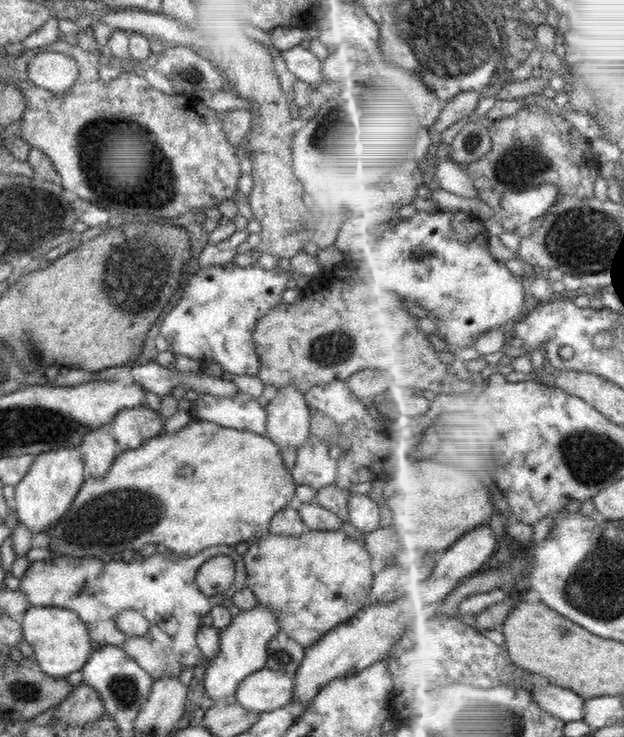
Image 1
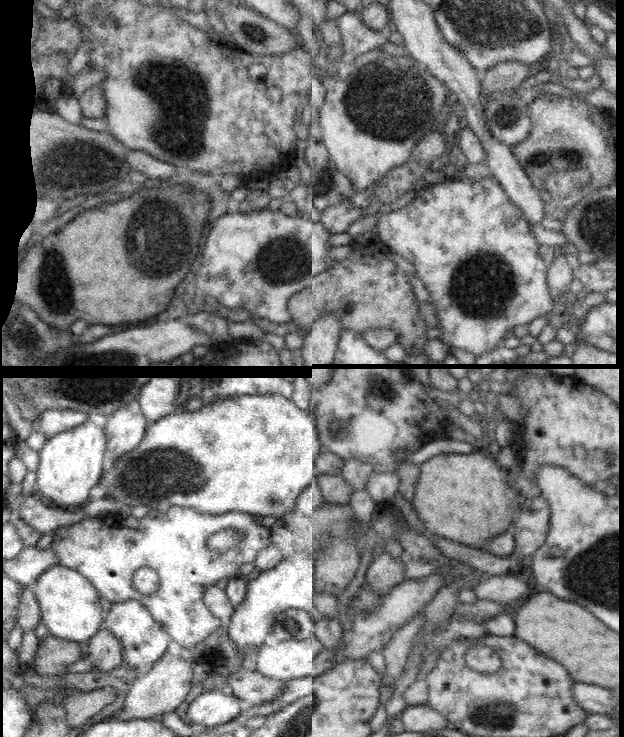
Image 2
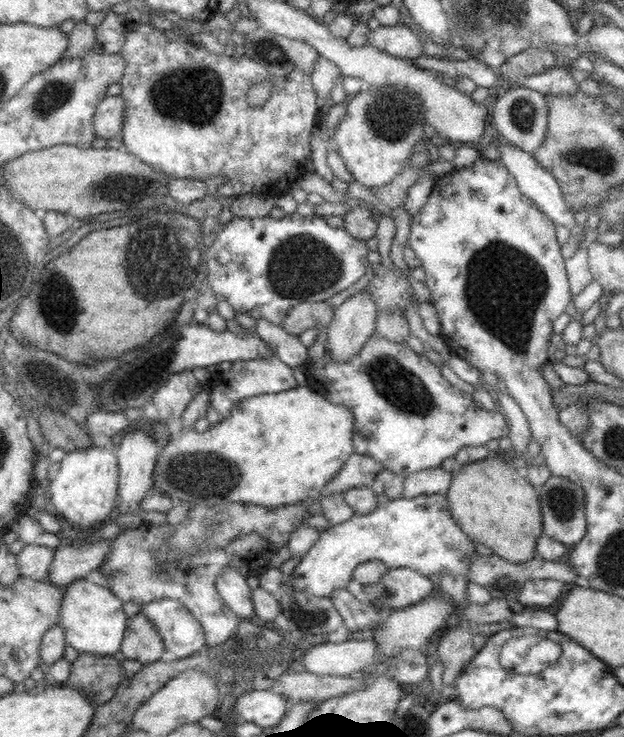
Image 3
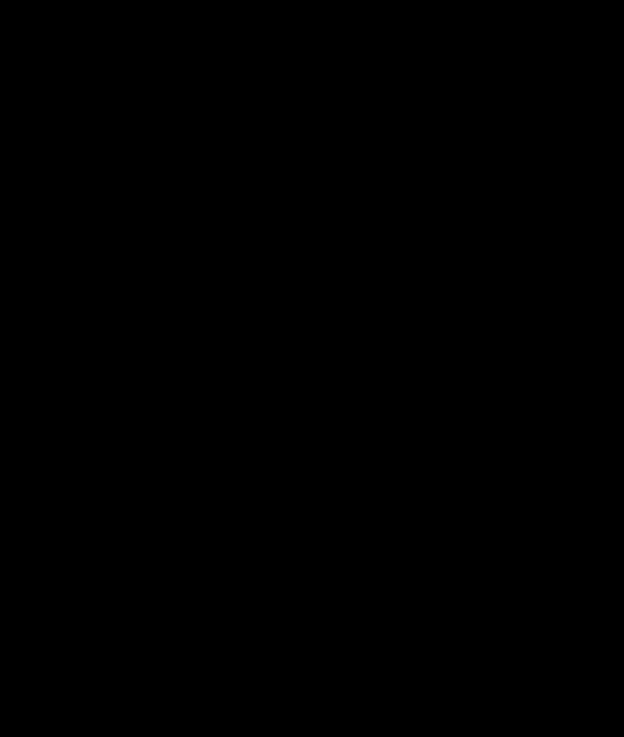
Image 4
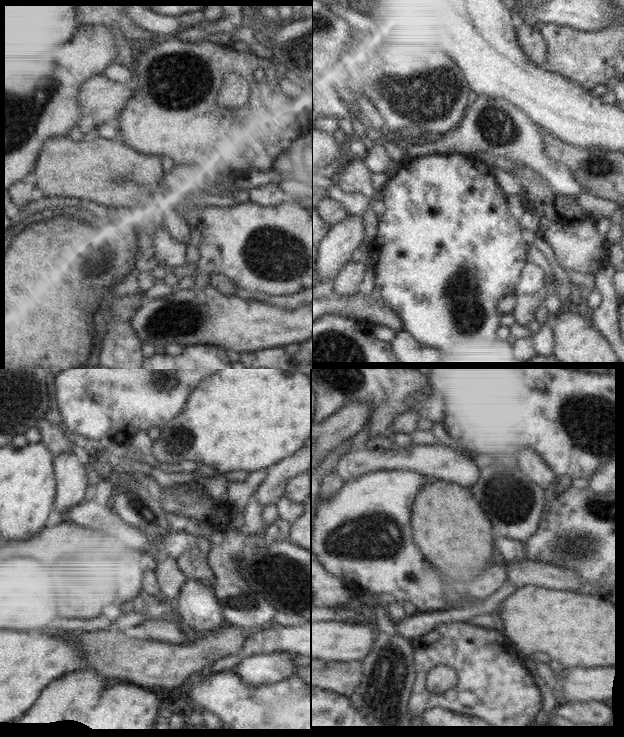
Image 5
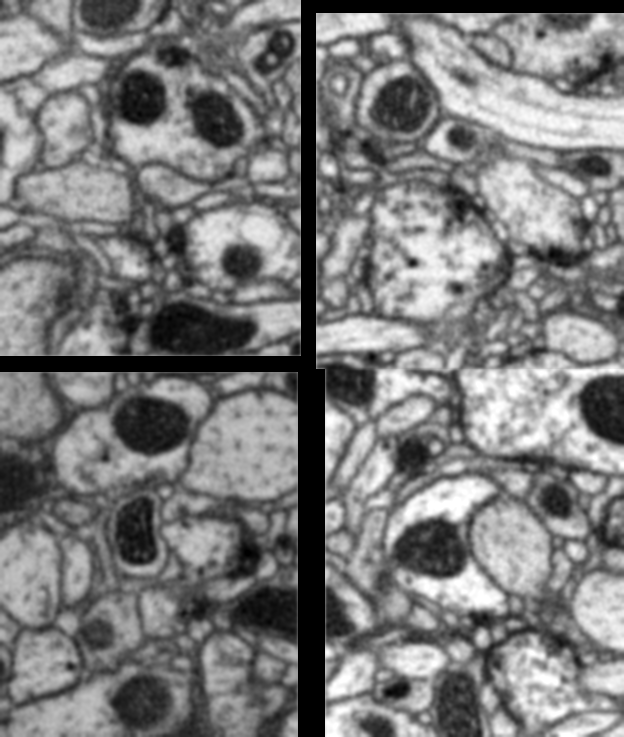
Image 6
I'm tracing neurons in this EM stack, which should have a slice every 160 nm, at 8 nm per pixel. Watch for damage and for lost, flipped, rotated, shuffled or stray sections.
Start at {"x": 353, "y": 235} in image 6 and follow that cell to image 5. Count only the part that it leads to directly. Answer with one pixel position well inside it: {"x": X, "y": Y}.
{"x": 337, "y": 248}

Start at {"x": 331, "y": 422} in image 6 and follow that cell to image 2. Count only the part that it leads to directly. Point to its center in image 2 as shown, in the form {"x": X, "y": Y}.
{"x": 254, "y": 454}

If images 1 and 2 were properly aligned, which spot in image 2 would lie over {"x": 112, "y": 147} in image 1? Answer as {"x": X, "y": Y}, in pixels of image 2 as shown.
{"x": 153, "y": 96}

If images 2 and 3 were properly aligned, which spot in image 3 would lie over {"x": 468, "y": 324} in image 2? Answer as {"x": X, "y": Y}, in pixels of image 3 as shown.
{"x": 490, "y": 324}

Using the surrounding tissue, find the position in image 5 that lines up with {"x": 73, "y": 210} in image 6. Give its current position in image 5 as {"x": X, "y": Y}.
{"x": 108, "y": 187}

